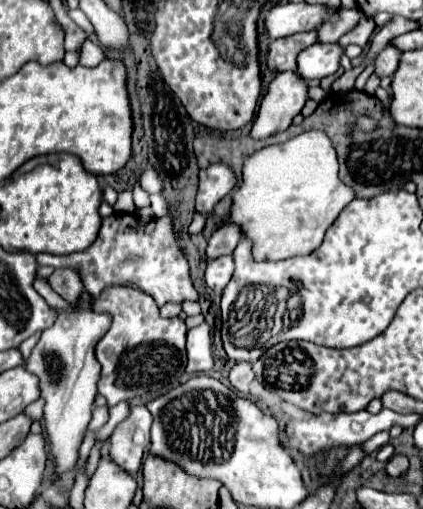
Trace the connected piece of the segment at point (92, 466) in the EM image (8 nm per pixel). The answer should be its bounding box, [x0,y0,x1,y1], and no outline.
[85,442,101,478]

